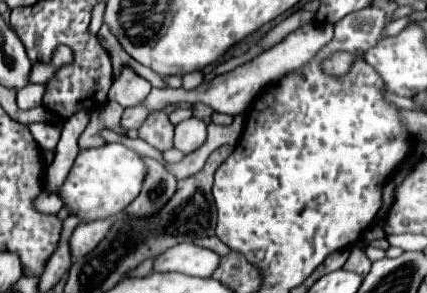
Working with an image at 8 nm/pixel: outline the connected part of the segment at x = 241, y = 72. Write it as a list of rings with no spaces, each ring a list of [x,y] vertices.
[[[305,24],[301,28],[297,28],[295,32],[291,32],[289,36],[285,36],[279,44],[275,44],[271,50],[263,52],[261,56],[257,56],[255,60],[227,72],[227,74],[221,74],[217,76],[213,82],[209,84],[201,84],[197,86],[195,90],[187,92],[183,88],[179,90],[173,90],[173,88],[165,88],[165,90],[159,90],[159,88],[153,88],[149,98],[141,104],[141,106],[135,106],[135,108],[127,108],[125,110],[125,116],[121,118],[121,126],[125,130],[133,130],[133,128],[139,128],[143,124],[143,120],[147,118],[147,112],[149,108],[151,110],[163,110],[163,106],[167,104],[181,104],[181,102],[189,102],[189,104],[195,104],[195,102],[203,102],[207,106],[211,106],[215,112],[221,112],[221,114],[229,114],[229,116],[239,116],[247,110],[247,106],[251,104],[251,100],[269,84],[273,84],[273,80],[277,82],[283,74],[295,70],[295,68],[301,68],[303,64],[307,64],[319,48],[323,48],[329,40],[333,38],[333,26],[331,24]]]

